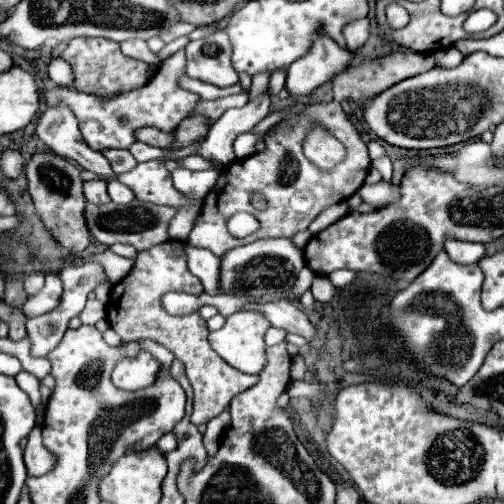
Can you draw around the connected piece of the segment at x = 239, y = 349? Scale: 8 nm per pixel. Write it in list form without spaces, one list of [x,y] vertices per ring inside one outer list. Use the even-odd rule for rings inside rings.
[[[238,311],[234,315],[230,315],[224,323],[222,329],[212,331],[210,333],[210,345],[212,349],[234,369],[242,371],[242,373],[252,373],[258,375],[260,369],[264,369],[266,365],[266,345],[264,345],[264,333],[268,331],[270,323],[262,317],[256,315],[252,311]]]

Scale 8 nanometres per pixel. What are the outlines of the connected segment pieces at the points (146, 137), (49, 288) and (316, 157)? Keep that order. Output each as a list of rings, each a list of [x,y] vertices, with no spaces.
[[[140,129],[136,131],[136,139],[154,147],[168,147],[174,139],[174,133],[162,133],[158,129]]]
[[[46,273],[46,285],[42,287],[40,293],[36,293],[34,297],[28,297],[28,301],[22,307],[24,315],[38,317],[38,315],[44,315],[48,309],[52,311],[52,307],[56,307],[56,303],[60,303],[60,291],[62,291],[62,283],[60,283],[58,275]]]
[[[314,127],[306,141],[304,141],[304,155],[310,163],[314,163],[318,169],[322,171],[330,171],[336,167],[336,163],[340,165],[346,157],[346,149],[344,145],[332,137],[326,129],[322,127]]]

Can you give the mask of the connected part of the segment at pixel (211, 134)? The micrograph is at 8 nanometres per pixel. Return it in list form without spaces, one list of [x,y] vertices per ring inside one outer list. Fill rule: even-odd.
[[[264,93],[242,109],[228,109],[208,131],[206,139],[200,143],[194,155],[200,155],[208,161],[218,161],[224,167],[236,161],[232,143],[238,135],[252,131],[266,115],[270,107],[270,95]]]

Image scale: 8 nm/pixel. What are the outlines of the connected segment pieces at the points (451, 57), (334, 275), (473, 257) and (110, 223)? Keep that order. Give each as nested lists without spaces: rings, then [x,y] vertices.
[[[456,47],[436,51],[436,63],[442,67],[458,67],[462,61],[464,61],[464,55]]]
[[[332,271],[326,275],[334,287],[348,287],[356,281],[356,273],[354,271]]]
[[[448,239],[444,243],[444,251],[450,255],[452,261],[460,264],[471,264],[484,255],[484,245],[482,243],[468,243],[468,241],[458,241],[458,239]]]
[[[132,201],[128,205],[86,203],[86,207],[84,207],[84,219],[86,219],[88,231],[96,241],[104,243],[106,247],[110,247],[114,243],[124,243],[124,245],[132,245],[136,251],[146,251],[154,245],[168,241],[168,223],[170,223],[172,215],[176,215],[176,211],[172,211],[170,207],[160,207],[160,205],[144,203],[144,201],[140,201],[140,203]]]

